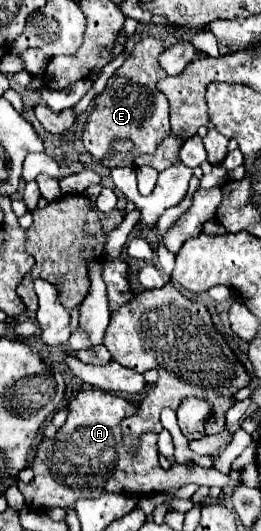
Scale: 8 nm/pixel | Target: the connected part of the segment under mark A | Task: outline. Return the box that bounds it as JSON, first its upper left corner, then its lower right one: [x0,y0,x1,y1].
[19,390,229,510]

